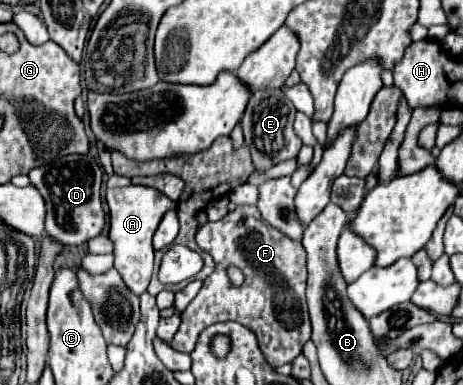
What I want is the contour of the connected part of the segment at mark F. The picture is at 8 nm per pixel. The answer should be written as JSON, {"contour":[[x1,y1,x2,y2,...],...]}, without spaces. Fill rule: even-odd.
{"contour":[[241,204,233,212,229,212,225,218,217,222,207,222,199,228,197,232,197,244,209,252,215,260,215,272,203,282,201,292,195,296,195,300,181,312,181,326,171,340,171,348,179,352,193,352,197,336,201,330,205,330,211,324,225,322,225,320,235,320,243,326,247,326,255,336,257,344,273,368,281,364,293,362,299,354,303,344,311,338,311,322,309,322,309,312,307,312,307,302,305,302,305,280,307,280,307,268,305,268,305,248,301,242,293,242,291,238,285,238,285,234,277,232,269,222,265,222,259,214,259,210,251,204],[227,266,237,266,245,274,243,286,233,286,227,278]]}

